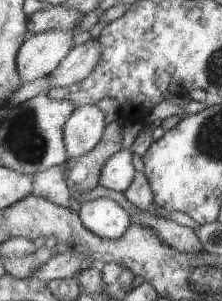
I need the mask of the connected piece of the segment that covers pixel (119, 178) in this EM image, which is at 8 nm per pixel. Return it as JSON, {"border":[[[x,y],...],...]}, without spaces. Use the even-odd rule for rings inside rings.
{"border":[[[124,149],[114,154],[103,167],[100,176],[100,184],[123,193],[135,178],[135,166],[131,150]]]}

